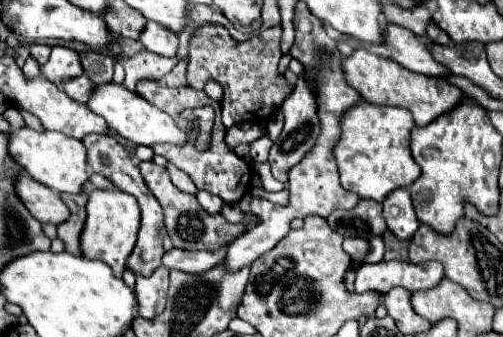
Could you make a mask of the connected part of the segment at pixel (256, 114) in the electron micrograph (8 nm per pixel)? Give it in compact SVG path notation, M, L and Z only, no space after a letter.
M201 24L193 32L189 42L187 84L193 88L203 88L209 80L221 84L224 90L221 117L226 128L255 120L257 124L267 122L291 94L293 86L277 70L281 60L281 32L281 24L277 24L245 42L233 40L221 24Z

